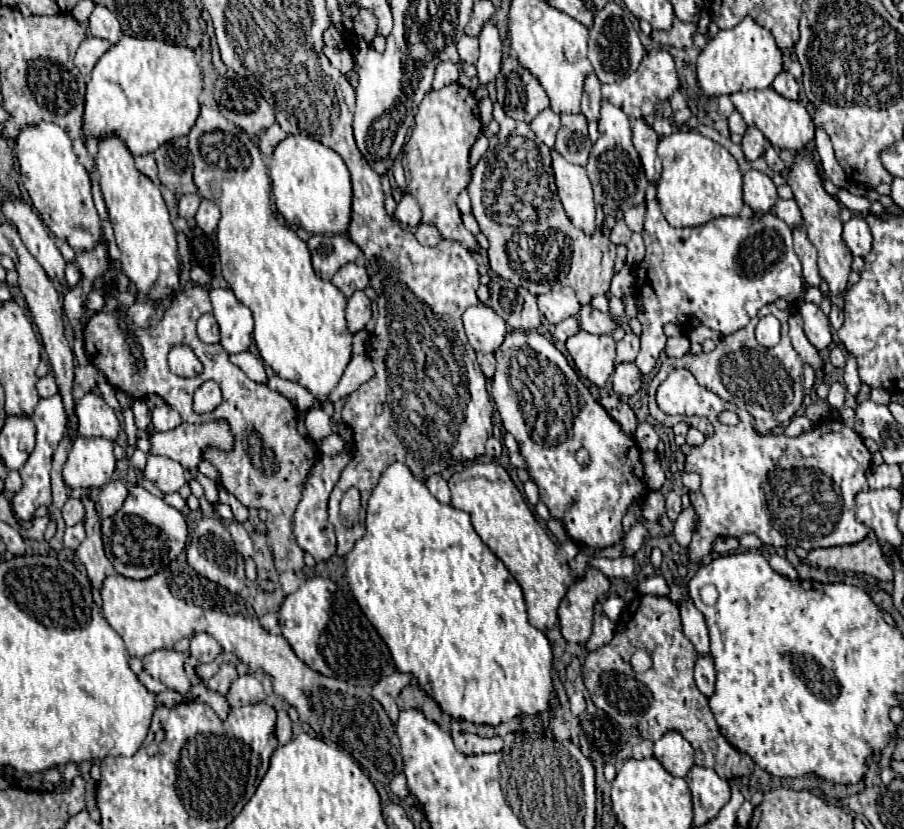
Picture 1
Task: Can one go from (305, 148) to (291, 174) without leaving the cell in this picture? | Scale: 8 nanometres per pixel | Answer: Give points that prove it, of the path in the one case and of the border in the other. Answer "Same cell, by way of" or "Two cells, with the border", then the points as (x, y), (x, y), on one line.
Same cell, by way of (296, 161)

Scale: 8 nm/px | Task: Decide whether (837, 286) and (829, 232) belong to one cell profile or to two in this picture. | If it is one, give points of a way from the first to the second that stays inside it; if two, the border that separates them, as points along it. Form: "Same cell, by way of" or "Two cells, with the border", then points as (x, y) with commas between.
Same cell, by way of (832, 259)

